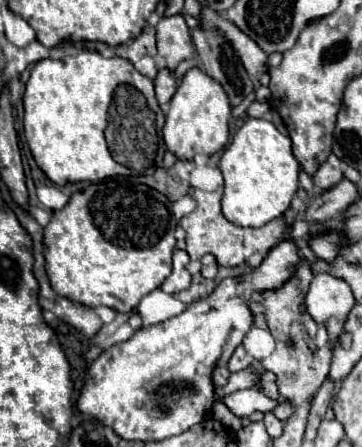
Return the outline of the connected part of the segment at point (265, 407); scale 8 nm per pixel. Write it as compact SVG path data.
M243 389L221 399L237 417L249 417L253 411L273 411L277 401L261 395L259 389Z

